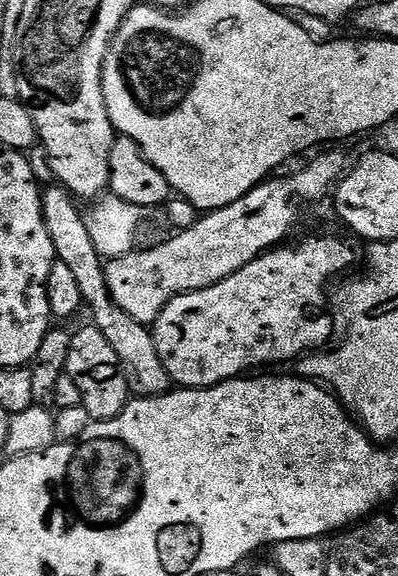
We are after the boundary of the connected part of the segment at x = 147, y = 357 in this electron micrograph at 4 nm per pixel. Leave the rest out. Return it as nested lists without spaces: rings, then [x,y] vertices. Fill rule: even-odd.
[[[53,183],[48,188],[41,194],[47,235],[51,235],[57,260],[71,267],[79,283],[79,291],[83,291],[83,302],[87,309],[93,312],[92,324],[96,325],[99,331],[103,331],[107,343],[111,343],[115,355],[119,355],[119,363],[123,363],[123,371],[127,375],[130,394],[134,398],[161,397],[170,392],[171,382],[167,367],[163,367],[163,359],[159,359],[159,351],[155,351],[155,339],[150,326],[140,325],[135,319],[131,319],[127,311],[123,311],[114,303],[109,293],[103,258],[96,253],[95,244],[91,241],[90,232],[84,222],[84,212],[77,210],[78,202],[64,185]]]

